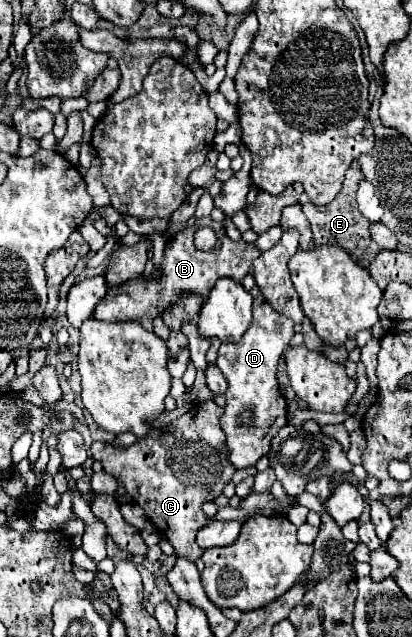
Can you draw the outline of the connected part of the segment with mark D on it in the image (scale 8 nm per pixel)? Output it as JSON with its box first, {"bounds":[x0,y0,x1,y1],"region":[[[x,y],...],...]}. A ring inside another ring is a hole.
{"bounds":[216,303,294,469],"region":[[[262,303],[254,307],[254,319],[248,327],[246,335],[242,335],[236,343],[222,343],[216,357],[216,367],[228,381],[226,389],[226,413],[220,417],[222,431],[226,435],[226,445],[230,449],[232,465],[240,469],[254,467],[260,457],[270,451],[270,439],[288,423],[288,405],[286,399],[280,395],[280,387],[276,381],[278,361],[284,349],[290,345],[294,337],[294,321],[280,315],[270,307],[270,303]],[[242,409],[254,411],[254,427],[252,429],[238,429],[238,415]]]}

